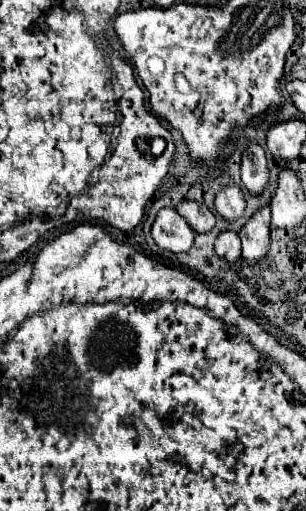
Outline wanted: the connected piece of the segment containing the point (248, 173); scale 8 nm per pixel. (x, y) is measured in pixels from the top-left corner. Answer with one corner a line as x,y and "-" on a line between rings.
252,144
242,154
242,184
250,194
258,196
268,186
268,178
270,178
270,170
266,164
264,150
258,144

